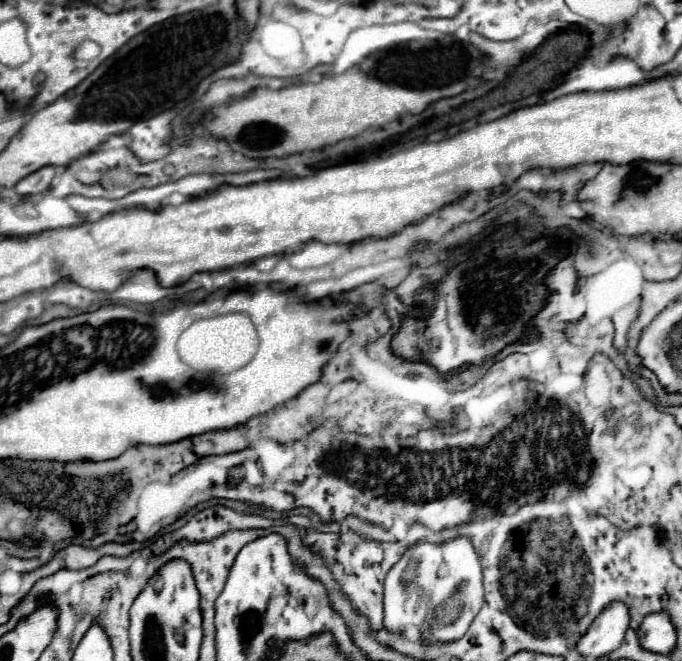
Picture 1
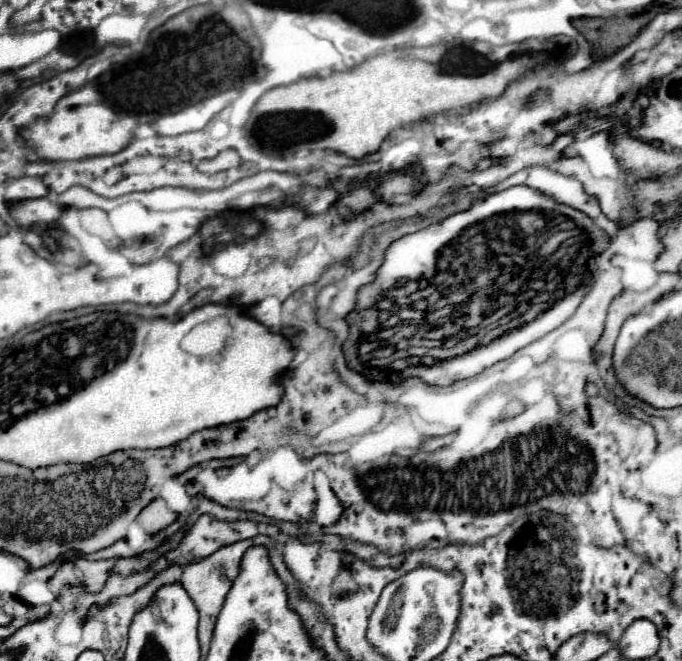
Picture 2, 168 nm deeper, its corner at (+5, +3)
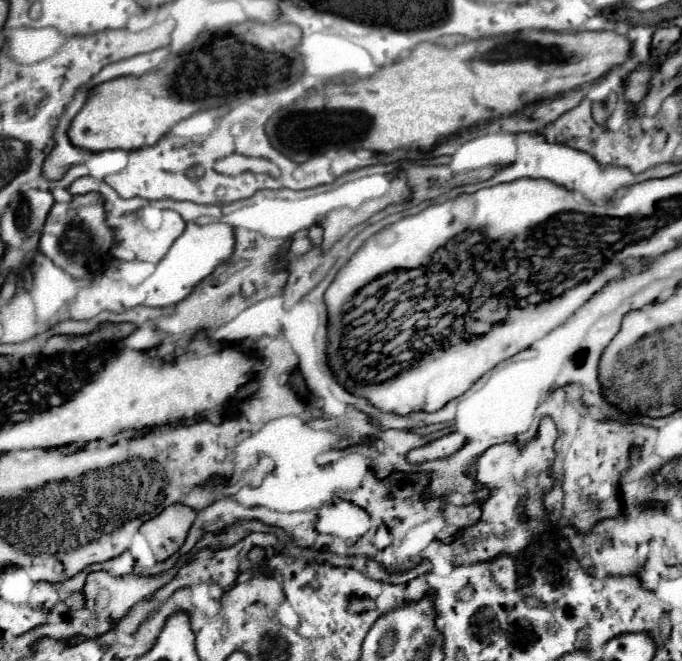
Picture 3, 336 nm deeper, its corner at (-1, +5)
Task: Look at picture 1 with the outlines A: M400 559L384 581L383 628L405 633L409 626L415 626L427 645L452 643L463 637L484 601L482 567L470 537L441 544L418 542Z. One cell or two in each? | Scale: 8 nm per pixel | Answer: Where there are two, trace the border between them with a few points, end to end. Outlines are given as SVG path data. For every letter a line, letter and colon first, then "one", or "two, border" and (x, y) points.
A: one

